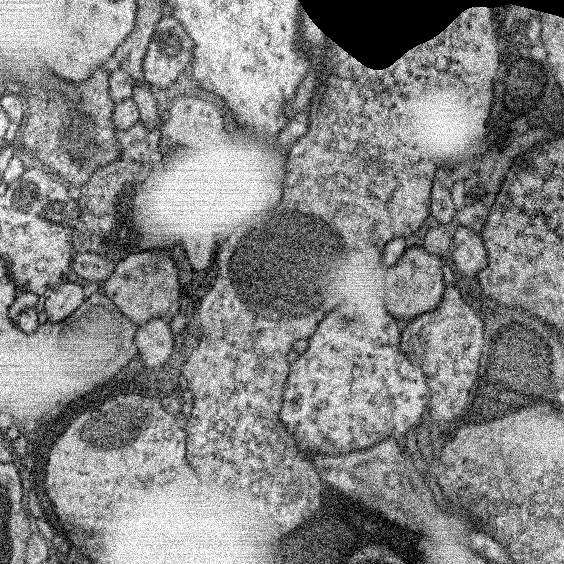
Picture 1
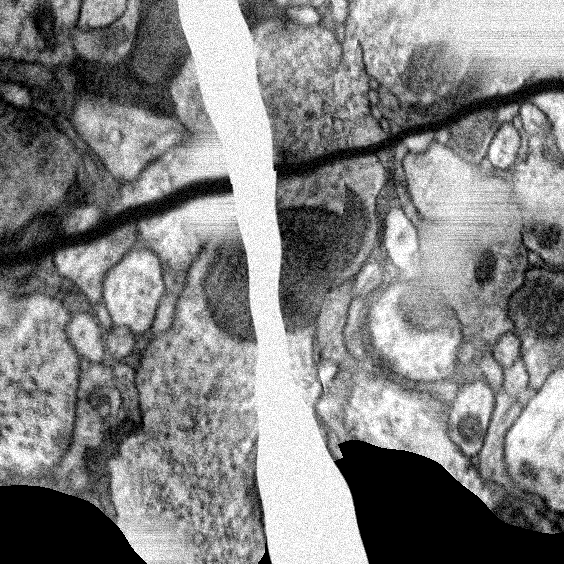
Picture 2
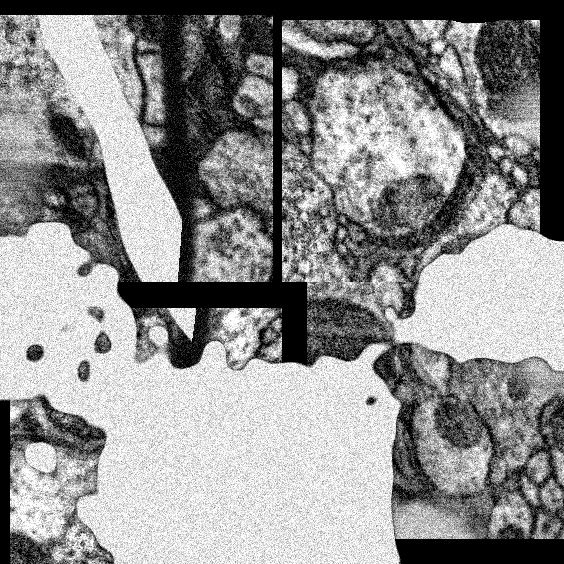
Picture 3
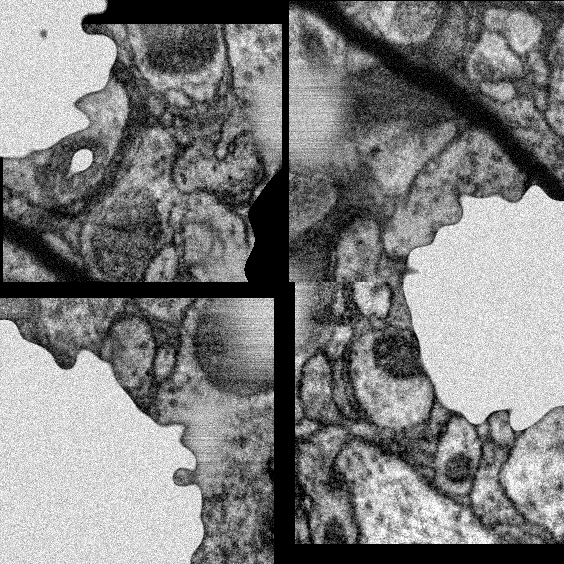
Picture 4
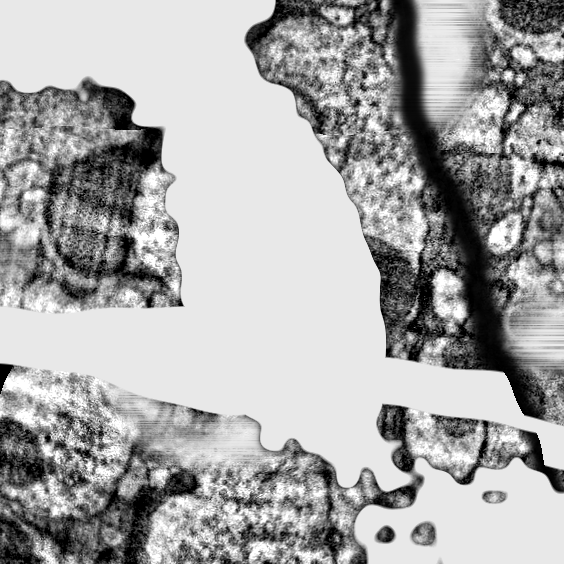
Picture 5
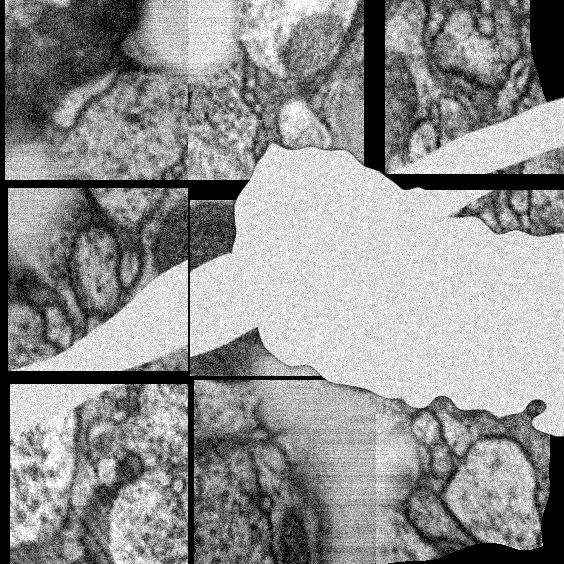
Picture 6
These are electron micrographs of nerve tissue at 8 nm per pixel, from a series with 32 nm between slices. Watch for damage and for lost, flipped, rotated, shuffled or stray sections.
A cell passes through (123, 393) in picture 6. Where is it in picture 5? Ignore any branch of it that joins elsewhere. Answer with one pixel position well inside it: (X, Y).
(184, 415)

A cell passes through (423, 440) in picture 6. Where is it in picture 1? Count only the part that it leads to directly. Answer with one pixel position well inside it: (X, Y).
(124, 115)

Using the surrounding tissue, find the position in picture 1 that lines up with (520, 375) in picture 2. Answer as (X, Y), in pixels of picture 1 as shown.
(115, 84)

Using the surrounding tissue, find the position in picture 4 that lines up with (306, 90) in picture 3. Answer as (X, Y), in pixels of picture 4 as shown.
(547, 39)

